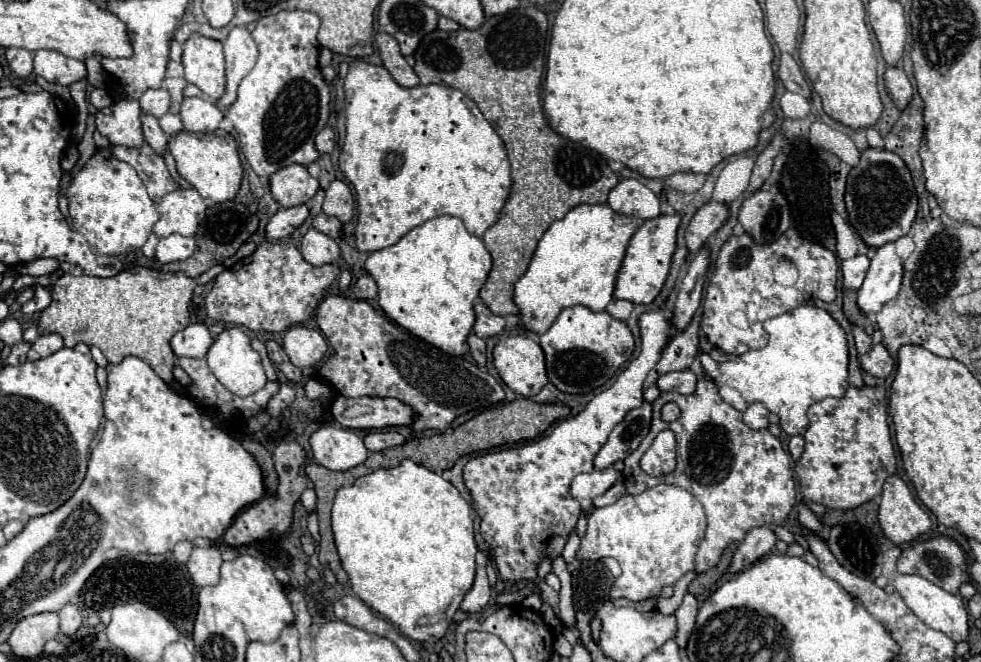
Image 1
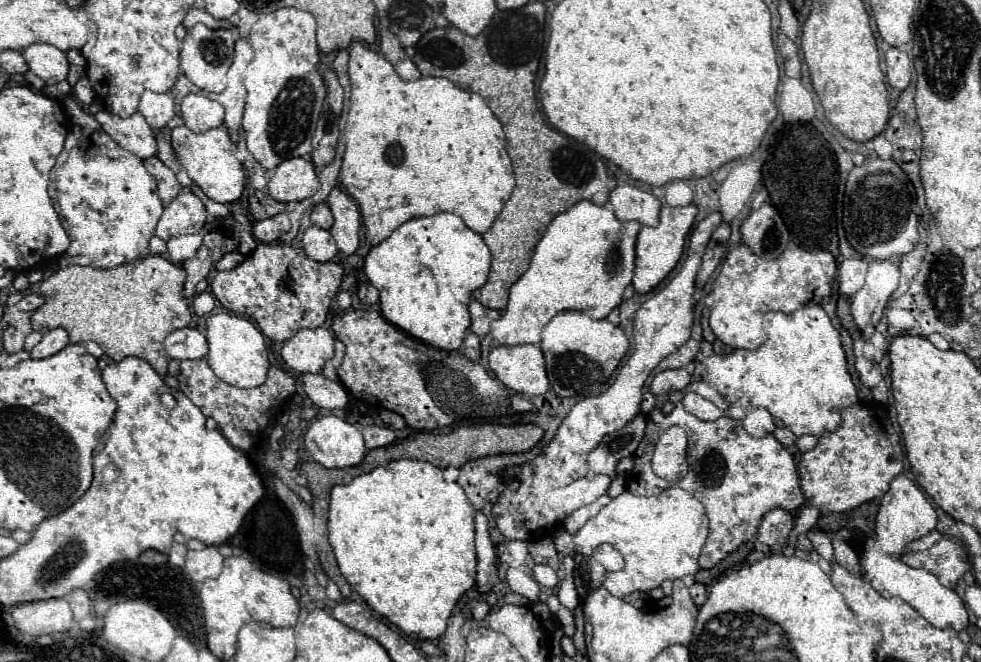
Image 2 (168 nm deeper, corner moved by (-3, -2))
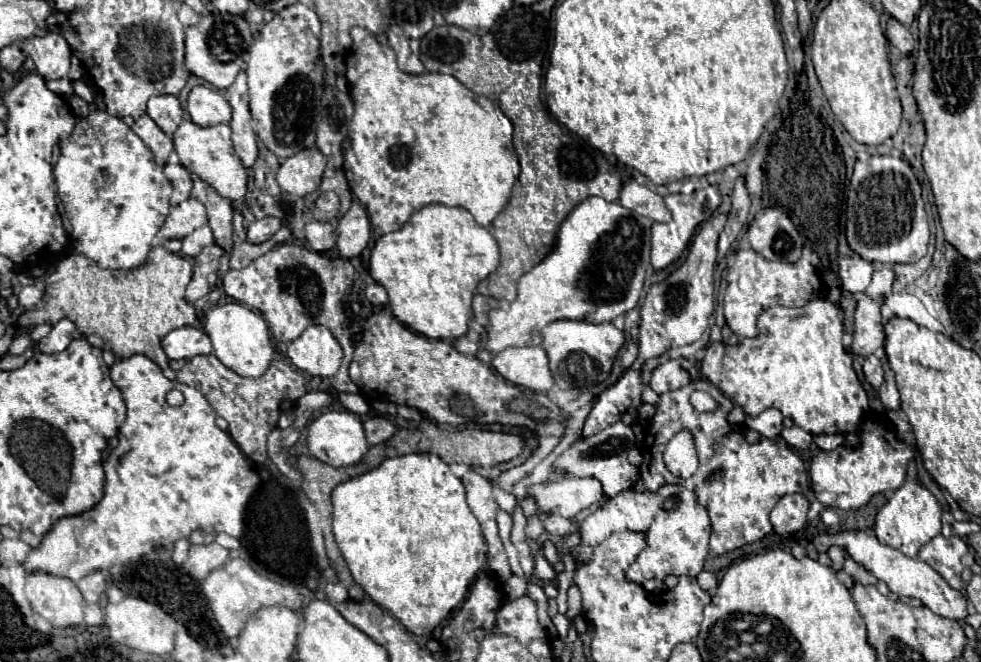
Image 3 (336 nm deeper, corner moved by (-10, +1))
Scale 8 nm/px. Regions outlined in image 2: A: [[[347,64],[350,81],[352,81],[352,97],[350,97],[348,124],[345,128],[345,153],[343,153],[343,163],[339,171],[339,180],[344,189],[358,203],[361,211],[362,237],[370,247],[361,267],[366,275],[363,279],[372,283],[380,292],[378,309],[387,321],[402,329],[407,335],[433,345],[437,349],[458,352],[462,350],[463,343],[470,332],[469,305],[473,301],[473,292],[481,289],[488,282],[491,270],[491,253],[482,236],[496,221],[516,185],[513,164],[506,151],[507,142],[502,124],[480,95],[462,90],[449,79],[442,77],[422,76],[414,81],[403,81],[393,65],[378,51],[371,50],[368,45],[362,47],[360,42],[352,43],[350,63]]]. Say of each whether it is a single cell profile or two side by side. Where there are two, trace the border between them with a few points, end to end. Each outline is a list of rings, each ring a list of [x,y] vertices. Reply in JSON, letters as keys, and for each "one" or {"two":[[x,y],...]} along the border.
{"A":{"two":[[482,235],[469,228],[457,214],[442,211],[409,218],[385,239],[370,247]]}}

